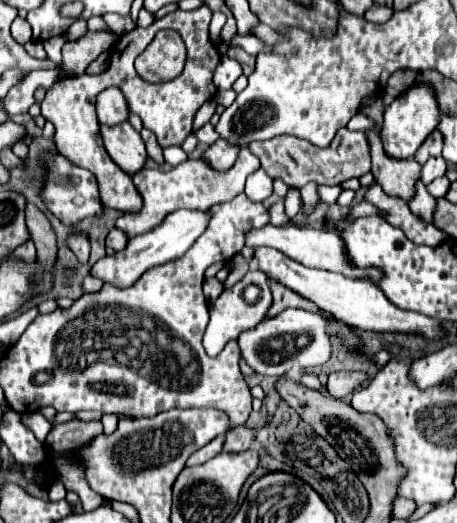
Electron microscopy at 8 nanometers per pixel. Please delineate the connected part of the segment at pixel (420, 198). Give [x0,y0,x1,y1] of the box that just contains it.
[409,182,437,224]

